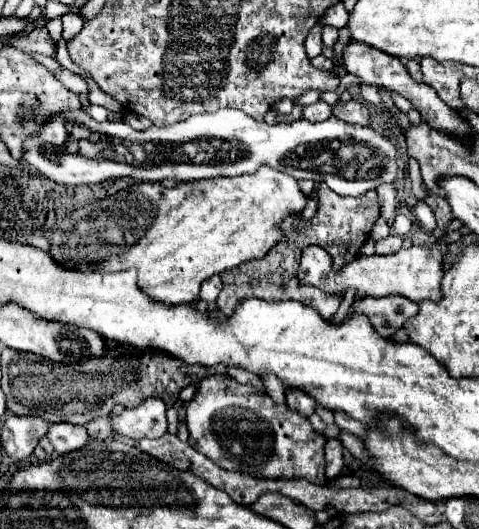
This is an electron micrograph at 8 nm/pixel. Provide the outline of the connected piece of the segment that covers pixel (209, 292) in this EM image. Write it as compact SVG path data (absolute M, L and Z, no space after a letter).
M211 276L201 284L201 300L205 300L209 306L215 304L217 296L221 292L221 276Z

